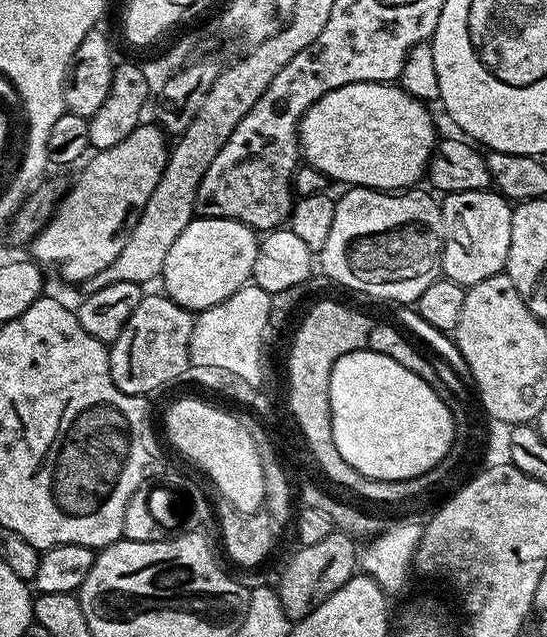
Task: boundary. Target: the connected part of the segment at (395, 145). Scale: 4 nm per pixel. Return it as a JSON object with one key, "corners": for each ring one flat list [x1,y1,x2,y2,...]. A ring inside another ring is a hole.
{"corners":[[352,83,351,85,343,85,339,89,324,95,315,105,311,105,309,112,301,119,299,142,304,162,308,166,322,171,326,180,333,181,333,179,338,179,339,182,345,183,344,185,370,187,372,191,387,191,390,193,400,193,406,189,416,188,420,184,417,182,420,179,422,182,423,176,426,174,429,159,433,155,433,145,439,138,439,132,433,128,433,119,429,116,429,111,425,107,428,106,422,100,417,99,413,95,408,95,404,87,393,83]]}

